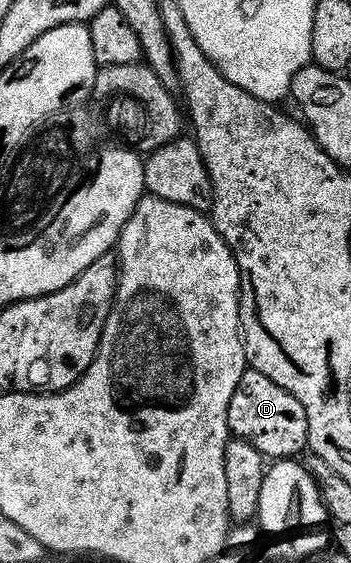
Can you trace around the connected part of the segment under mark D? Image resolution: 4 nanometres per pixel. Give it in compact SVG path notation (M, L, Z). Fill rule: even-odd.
M246 368L243 376L239 378L239 383L236 384L228 405L228 426L236 437L244 438L269 460L292 459L301 449L304 451L309 445L307 412L303 412L303 404L299 404L299 400L295 400L295 396L291 396L291 392L280 388L273 380L258 370Z

